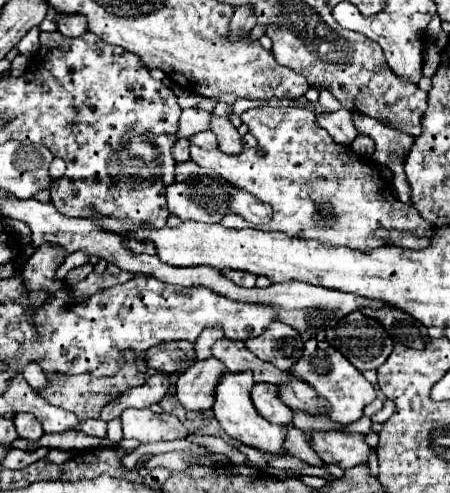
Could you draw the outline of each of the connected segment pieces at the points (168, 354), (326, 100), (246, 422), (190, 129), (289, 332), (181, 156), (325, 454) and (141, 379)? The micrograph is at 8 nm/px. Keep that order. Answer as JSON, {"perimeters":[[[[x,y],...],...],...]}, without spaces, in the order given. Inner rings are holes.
{"perimeters":[[[[170,341],[170,343],[160,343],[148,351],[148,365],[154,371],[162,373],[176,373],[180,361],[192,361],[194,353],[194,343],[190,341]]],[[[312,85],[314,89],[320,91],[319,104],[327,111],[337,111],[341,109],[341,103],[326,89],[322,89],[320,85]]],[[[226,373],[216,387],[216,403],[212,407],[214,417],[220,421],[222,429],[236,441],[240,441],[252,449],[258,449],[262,453],[280,455],[280,449],[284,447],[284,427],[264,421],[264,417],[260,417],[260,413],[256,413],[256,407],[252,405],[252,399],[250,399],[250,391],[252,391],[254,383],[256,381],[254,381],[252,373]]],[[[184,109],[180,115],[180,125],[178,125],[178,137],[192,137],[200,131],[210,129],[210,117],[212,113],[202,111],[202,109]]],[[[274,321],[272,325],[268,325],[264,333],[250,337],[246,341],[246,347],[258,359],[268,361],[282,371],[288,371],[302,357],[302,351],[304,351],[300,333],[280,321]]],[[[178,139],[178,141],[176,141],[176,145],[174,145],[174,159],[176,159],[178,163],[184,163],[184,161],[190,159],[188,147],[190,147],[188,141],[184,141],[184,139]]],[[[310,431],[312,433],[312,449],[318,451],[320,459],[328,465],[338,465],[342,469],[350,469],[354,465],[366,463],[372,449],[364,443],[364,435],[360,433],[344,433],[344,431]]],[[[126,351],[124,357],[126,357],[126,365],[118,371],[116,377],[94,377],[94,375],[88,375],[88,373],[70,375],[70,377],[68,375],[50,375],[48,377],[50,385],[46,389],[42,389],[40,395],[50,405],[56,405],[56,407],[62,407],[62,409],[66,409],[70,413],[76,413],[80,417],[80,421],[84,421],[84,419],[100,419],[100,411],[102,411],[104,405],[108,405],[112,399],[120,397],[128,389],[146,383],[146,375],[136,369],[134,355],[130,351]]]]}

